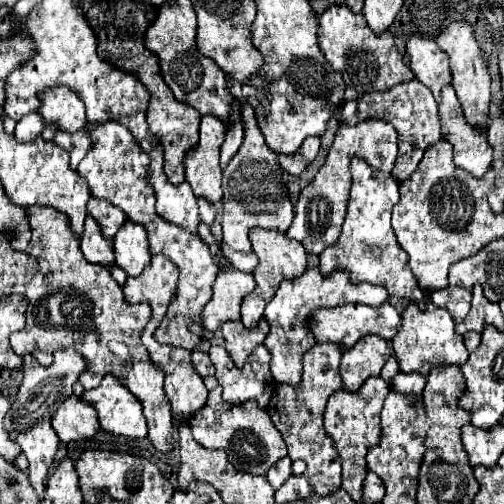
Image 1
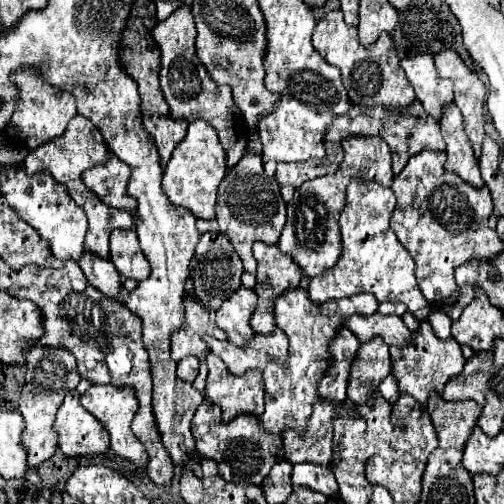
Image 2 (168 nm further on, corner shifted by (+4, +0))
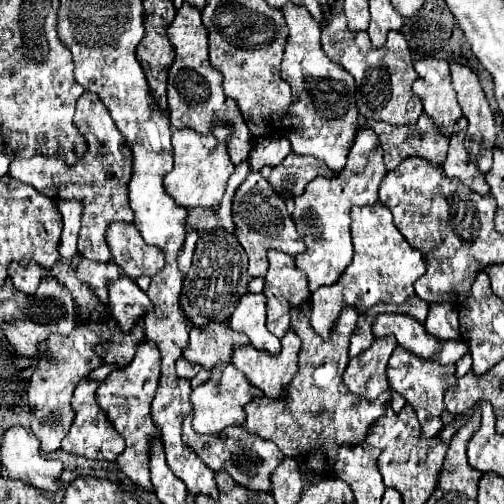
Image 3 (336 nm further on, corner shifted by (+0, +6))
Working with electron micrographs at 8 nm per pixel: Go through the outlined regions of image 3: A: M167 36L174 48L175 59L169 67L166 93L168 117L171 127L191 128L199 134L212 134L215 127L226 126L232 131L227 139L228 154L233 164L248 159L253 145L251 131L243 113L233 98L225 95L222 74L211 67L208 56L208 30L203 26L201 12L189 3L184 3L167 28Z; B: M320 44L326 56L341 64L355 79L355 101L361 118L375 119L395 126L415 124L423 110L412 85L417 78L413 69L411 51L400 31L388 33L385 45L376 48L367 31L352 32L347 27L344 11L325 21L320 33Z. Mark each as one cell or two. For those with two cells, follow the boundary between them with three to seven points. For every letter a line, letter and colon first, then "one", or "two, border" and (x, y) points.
A: one
B: one

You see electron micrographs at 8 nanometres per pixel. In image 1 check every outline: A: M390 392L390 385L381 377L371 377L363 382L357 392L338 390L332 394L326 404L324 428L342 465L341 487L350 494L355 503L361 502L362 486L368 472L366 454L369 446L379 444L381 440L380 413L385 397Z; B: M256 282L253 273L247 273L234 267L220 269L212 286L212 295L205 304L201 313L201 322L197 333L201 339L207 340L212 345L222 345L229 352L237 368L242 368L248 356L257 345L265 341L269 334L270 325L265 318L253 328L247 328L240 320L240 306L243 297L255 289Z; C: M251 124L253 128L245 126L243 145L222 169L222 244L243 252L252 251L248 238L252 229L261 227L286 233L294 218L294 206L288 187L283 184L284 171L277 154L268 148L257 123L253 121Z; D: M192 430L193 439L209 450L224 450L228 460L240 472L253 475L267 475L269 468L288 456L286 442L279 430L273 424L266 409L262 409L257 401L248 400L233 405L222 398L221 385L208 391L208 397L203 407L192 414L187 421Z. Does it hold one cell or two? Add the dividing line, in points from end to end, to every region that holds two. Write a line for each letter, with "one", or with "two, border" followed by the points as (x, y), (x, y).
A: one
B: two, border (239, 320), (225, 320), (214, 330), (210, 331), (199, 328)
C: one
D: one

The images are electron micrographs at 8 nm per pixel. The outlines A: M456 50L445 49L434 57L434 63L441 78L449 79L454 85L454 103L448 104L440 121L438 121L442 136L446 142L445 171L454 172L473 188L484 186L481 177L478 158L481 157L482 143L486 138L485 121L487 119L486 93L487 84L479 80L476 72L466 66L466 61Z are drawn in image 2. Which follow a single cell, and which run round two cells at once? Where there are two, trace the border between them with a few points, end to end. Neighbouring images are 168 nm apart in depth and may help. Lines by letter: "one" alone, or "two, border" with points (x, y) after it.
A: two, border (454, 103), (460, 111), (463, 131), (470, 144), (472, 153), (477, 158)

